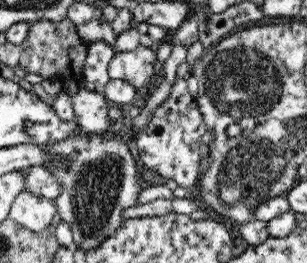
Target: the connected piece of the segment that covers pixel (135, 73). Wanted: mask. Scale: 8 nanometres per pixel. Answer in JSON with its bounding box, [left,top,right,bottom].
[108,45,157,93]

